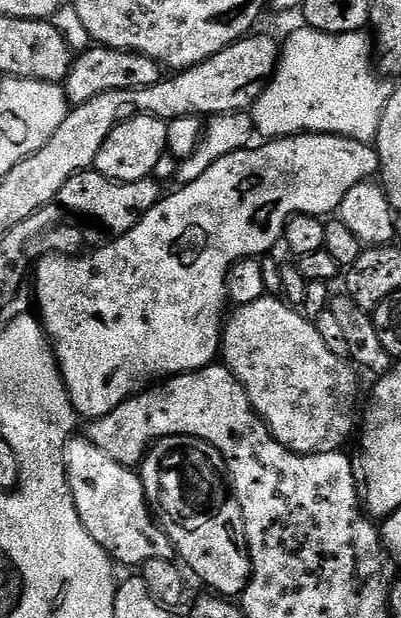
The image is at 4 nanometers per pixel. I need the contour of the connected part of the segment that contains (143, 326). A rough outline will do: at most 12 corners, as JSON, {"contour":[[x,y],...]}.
{"contour":[[323,132],[220,158],[32,272],[79,417],[222,343],[237,260],[377,177]]}

